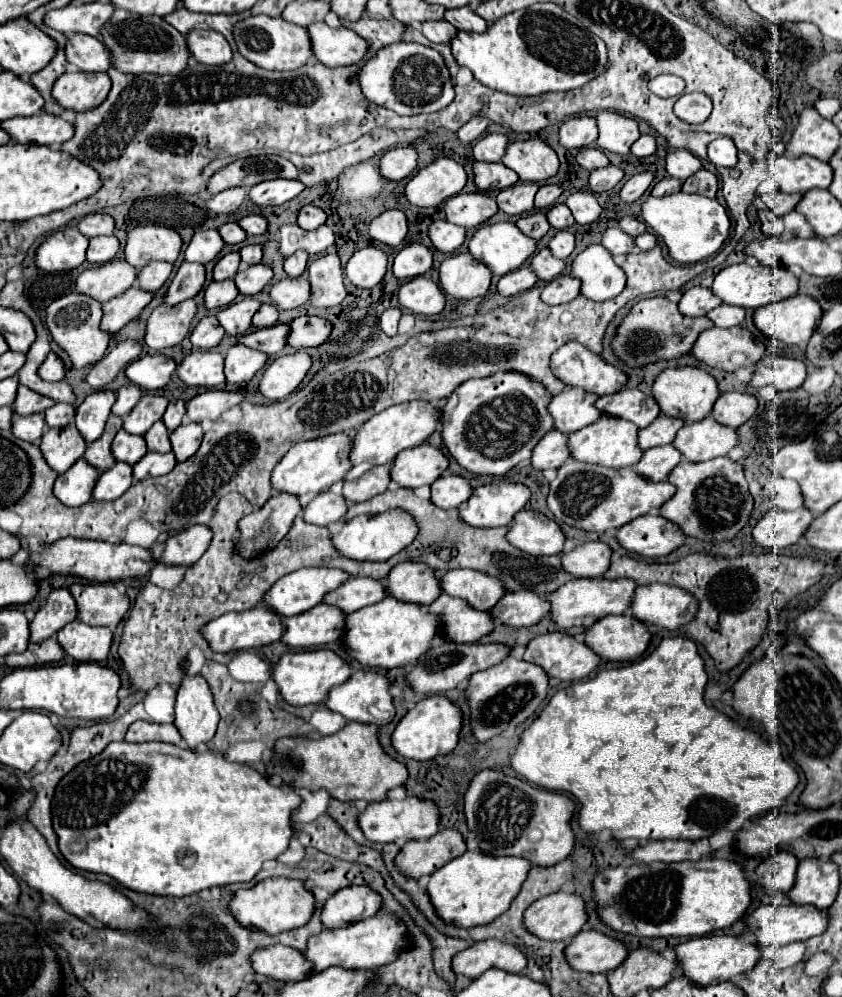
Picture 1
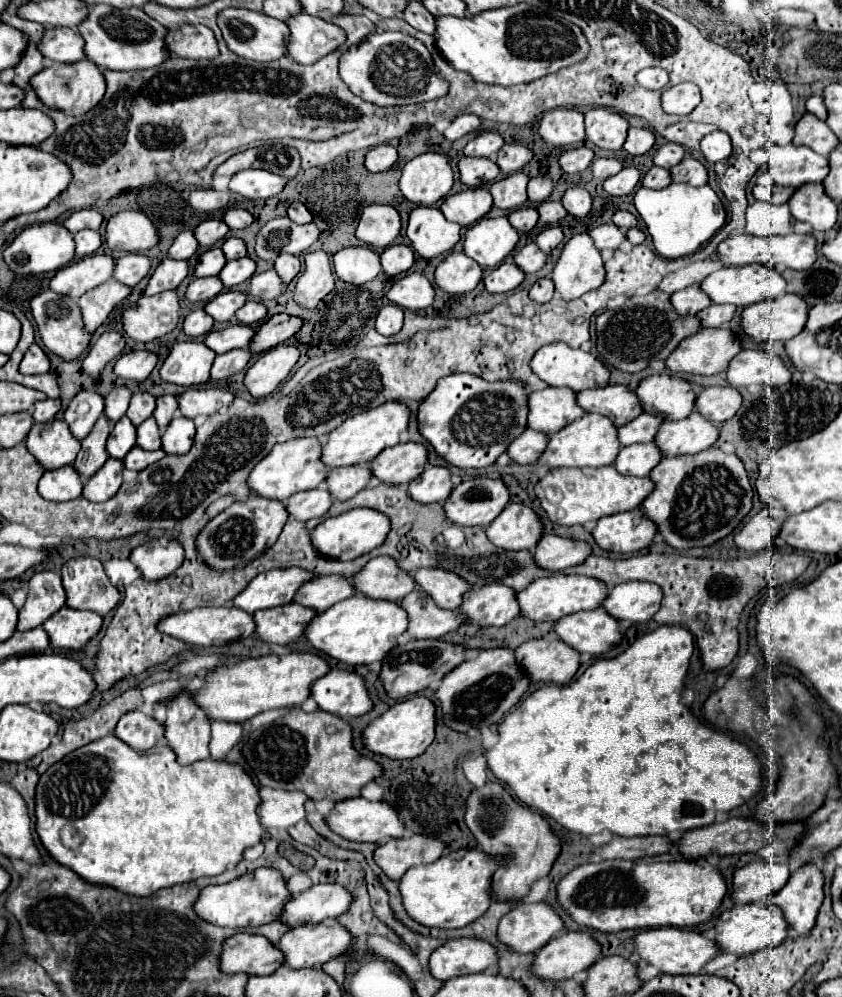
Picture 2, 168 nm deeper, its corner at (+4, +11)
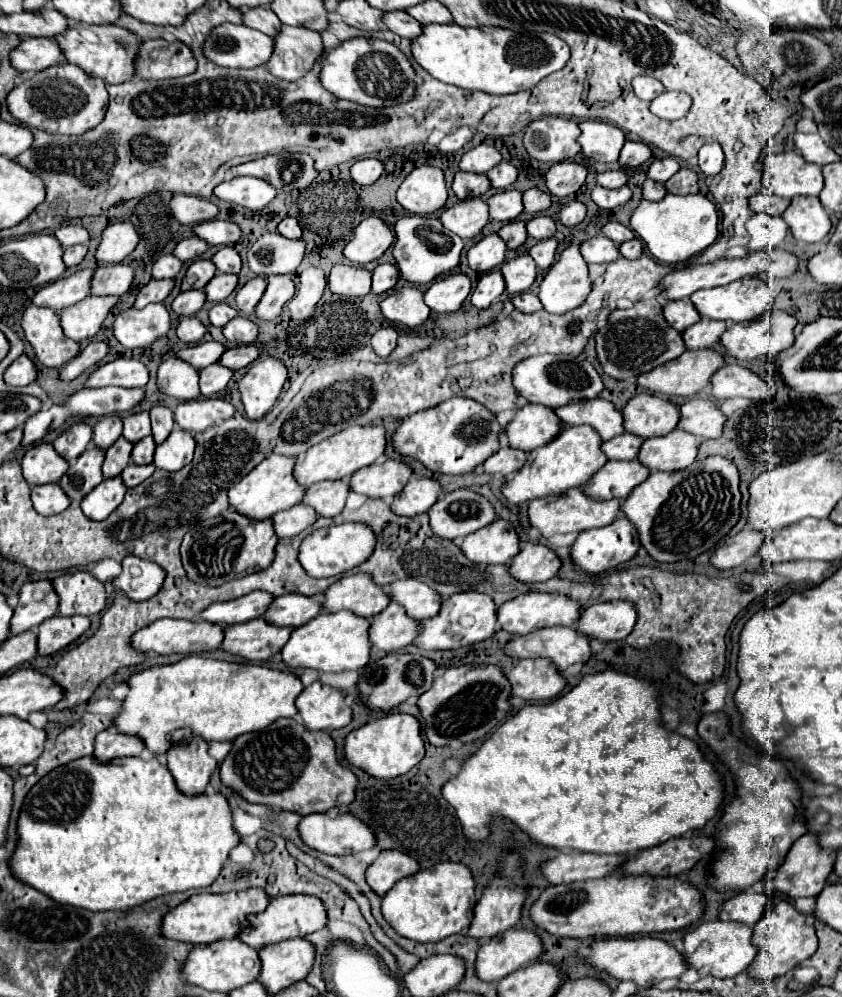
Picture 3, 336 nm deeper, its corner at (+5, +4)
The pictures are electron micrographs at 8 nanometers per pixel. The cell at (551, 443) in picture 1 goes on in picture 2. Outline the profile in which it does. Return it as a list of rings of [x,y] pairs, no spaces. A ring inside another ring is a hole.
[[[525,429],[525,433],[511,441],[507,455],[519,465],[533,465],[545,451],[545,443],[547,443],[545,433],[533,433],[533,429]]]

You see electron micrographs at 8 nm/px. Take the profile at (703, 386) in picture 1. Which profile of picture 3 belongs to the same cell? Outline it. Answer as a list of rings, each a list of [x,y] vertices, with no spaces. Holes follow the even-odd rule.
[[[646,392],[630,398],[622,414],[624,414],[626,432],[644,438],[664,436],[670,430],[674,430],[680,420],[680,412],[674,402]]]

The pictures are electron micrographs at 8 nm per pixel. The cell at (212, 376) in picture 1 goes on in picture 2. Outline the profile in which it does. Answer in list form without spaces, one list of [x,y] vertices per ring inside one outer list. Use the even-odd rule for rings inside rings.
[[[177,343],[163,361],[159,375],[163,381],[173,385],[203,385],[205,381],[209,381],[209,369],[213,365],[213,359],[215,353],[203,343]]]

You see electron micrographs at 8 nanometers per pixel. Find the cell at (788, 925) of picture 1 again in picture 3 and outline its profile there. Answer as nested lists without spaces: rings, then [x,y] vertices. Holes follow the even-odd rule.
[[[702,922],[698,928],[684,936],[684,958],[692,968],[712,968],[712,976],[716,978],[734,978],[744,972],[756,958],[758,948],[752,944],[752,926],[740,922]]]

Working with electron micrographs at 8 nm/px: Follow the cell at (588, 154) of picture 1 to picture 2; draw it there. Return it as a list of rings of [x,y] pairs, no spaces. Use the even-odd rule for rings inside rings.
[[[575,147],[575,149],[567,149],[561,157],[559,157],[559,167],[567,173],[581,173],[585,171],[593,161],[593,151],[587,147]]]

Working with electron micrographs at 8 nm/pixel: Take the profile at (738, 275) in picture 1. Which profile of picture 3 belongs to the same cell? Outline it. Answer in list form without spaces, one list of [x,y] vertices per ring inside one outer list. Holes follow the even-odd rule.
[[[744,278],[744,280],[736,280],[724,288],[708,288],[708,290],[700,290],[694,292],[690,296],[690,300],[694,302],[696,310],[712,320],[726,320],[726,322],[746,322],[746,320],[754,320],[760,314],[764,314],[766,310],[770,310],[774,306],[778,292],[774,288],[770,288],[764,280],[760,278]]]

